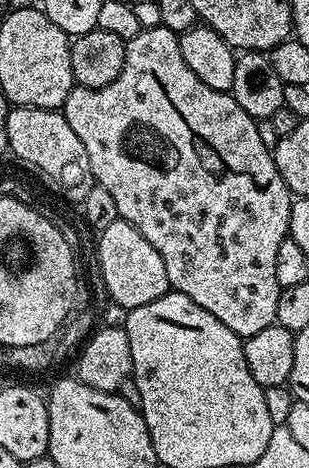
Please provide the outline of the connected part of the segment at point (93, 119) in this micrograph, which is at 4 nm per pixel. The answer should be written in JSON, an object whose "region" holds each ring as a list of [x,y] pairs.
{"region":[[[163,24],[154,25],[152,29],[151,26],[143,28],[132,41],[127,42],[125,67],[121,67],[121,75],[117,75],[117,79],[113,79],[109,87],[86,89],[84,85],[76,85],[69,91],[61,112],[69,127],[73,127],[77,139],[81,139],[85,152],[89,154],[89,167],[95,176],[95,184],[109,191],[109,196],[117,203],[120,218],[137,227],[137,231],[141,231],[141,235],[145,235],[145,239],[149,239],[149,244],[157,250],[157,255],[161,255],[165,263],[165,275],[169,275],[171,289],[181,295],[189,295],[189,299],[193,299],[197,307],[205,307],[205,311],[209,311],[209,315],[213,315],[216,319],[221,319],[221,323],[225,323],[229,331],[246,339],[257,335],[257,331],[265,331],[265,327],[275,324],[280,291],[277,283],[277,247],[281,247],[281,243],[289,237],[293,194],[285,179],[281,179],[277,171],[272,150],[267,149],[265,143],[261,143],[256,118],[245,115],[245,111],[241,111],[241,107],[233,100],[230,92],[222,93],[208,87],[206,83],[201,83],[201,79],[197,79],[197,75],[189,71],[185,58],[181,55],[179,34],[167,29]]]}

